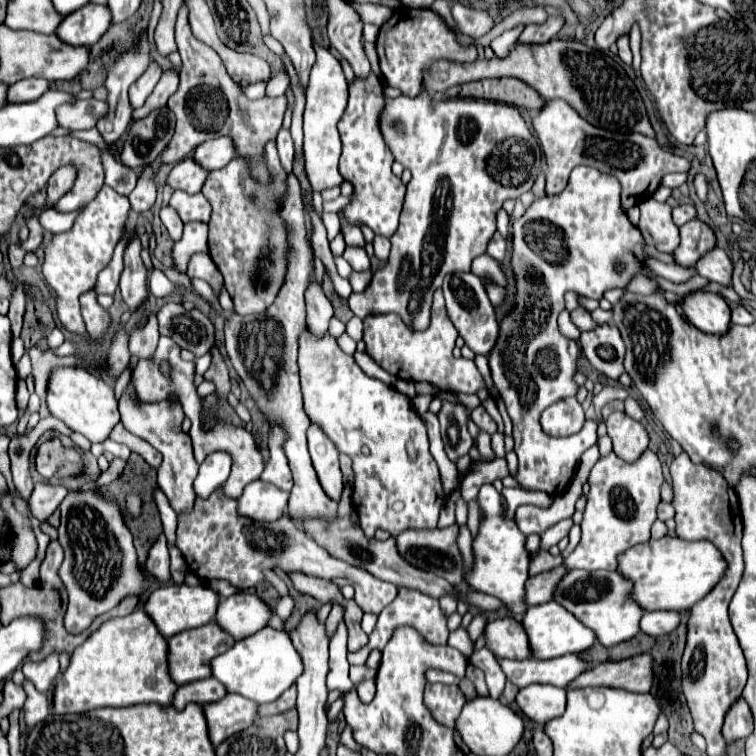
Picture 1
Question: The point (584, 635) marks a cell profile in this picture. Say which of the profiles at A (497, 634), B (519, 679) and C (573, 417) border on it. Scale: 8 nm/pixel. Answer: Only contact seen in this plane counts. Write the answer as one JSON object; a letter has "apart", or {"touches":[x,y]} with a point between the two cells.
{"A":{"touches":[526,638]},"B":{"touches":[552,658]},"C":"apart"}

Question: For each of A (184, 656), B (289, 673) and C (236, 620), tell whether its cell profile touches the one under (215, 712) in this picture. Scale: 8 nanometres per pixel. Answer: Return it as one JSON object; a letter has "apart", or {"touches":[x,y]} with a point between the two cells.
{"A":"apart","B":{"touches":[243,696]},"C":"apart"}

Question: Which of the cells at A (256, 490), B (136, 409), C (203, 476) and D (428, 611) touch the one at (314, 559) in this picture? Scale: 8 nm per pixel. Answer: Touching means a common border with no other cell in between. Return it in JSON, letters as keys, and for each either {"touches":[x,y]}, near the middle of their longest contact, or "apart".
{"A":{"touches":[253,519]},"B":{"touches":[191,511]},"C":{"touches":[209,495]},"D":{"touches":[390,602]}}

